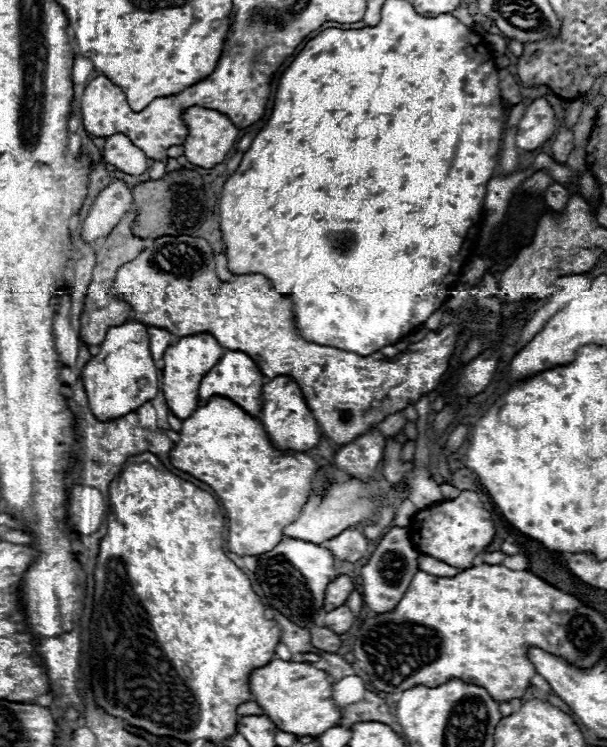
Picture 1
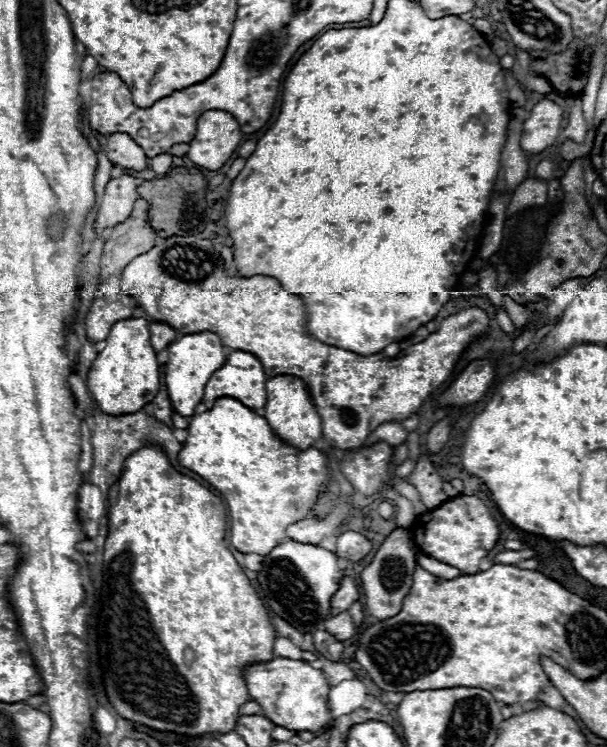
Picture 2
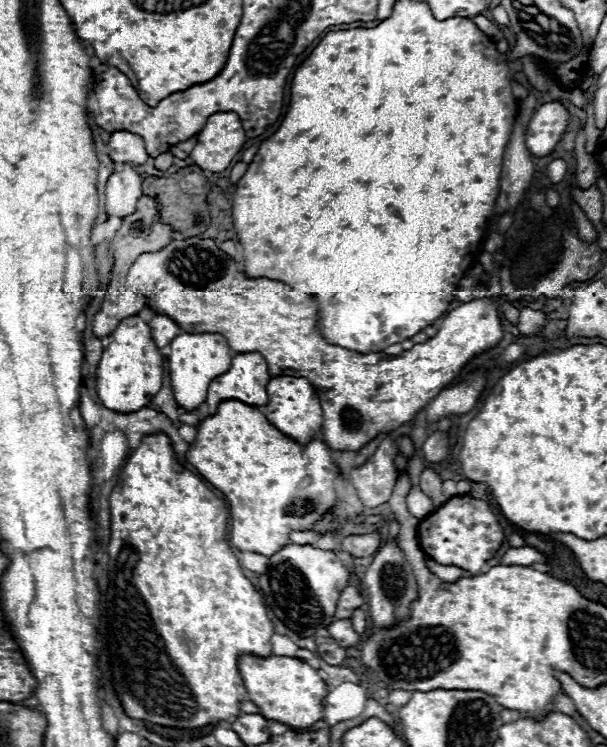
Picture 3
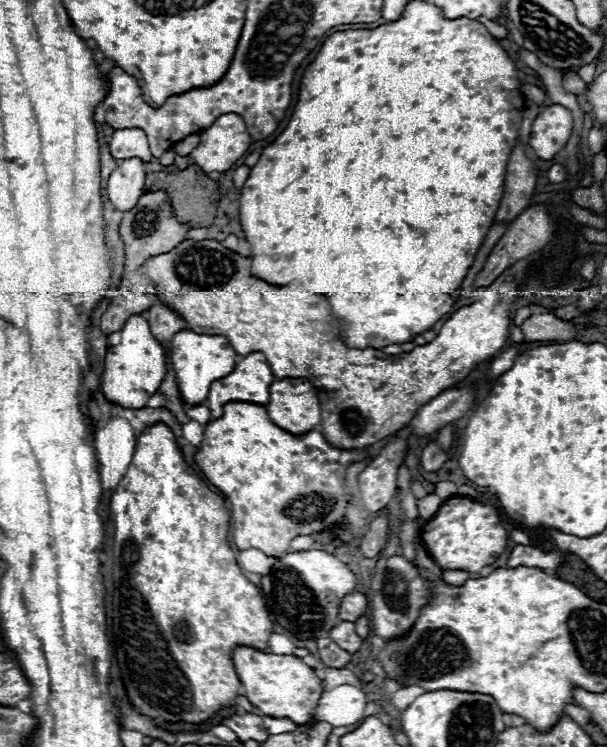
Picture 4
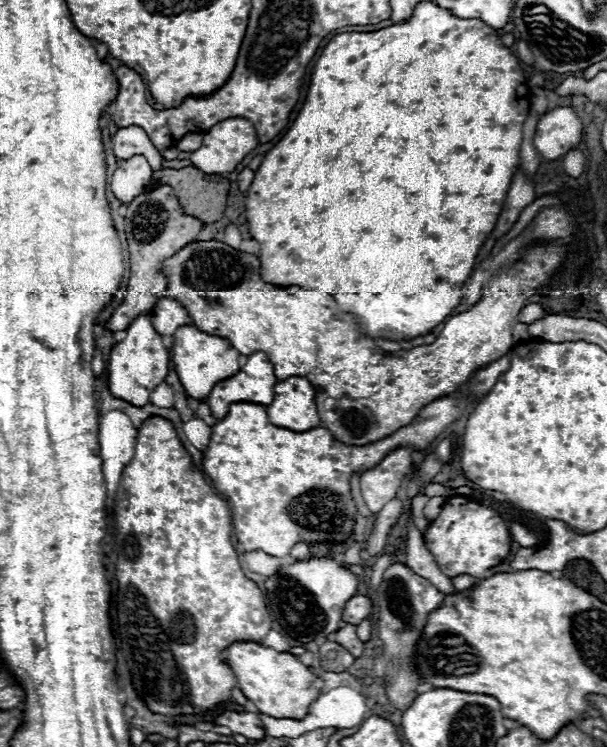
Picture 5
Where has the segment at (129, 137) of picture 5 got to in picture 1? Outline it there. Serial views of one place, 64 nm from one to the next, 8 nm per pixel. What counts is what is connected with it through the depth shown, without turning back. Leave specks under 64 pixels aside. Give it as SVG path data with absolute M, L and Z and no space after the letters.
M124 134L108 136L102 156L110 166L126 174L142 174L148 170L146 154L138 146L134 146Z

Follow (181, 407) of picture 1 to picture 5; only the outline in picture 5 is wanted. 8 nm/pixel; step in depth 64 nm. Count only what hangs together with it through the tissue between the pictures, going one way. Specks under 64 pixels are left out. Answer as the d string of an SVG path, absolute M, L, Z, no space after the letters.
M180 326L174 332L174 346L172 346L172 362L176 366L176 374L190 398L206 400L208 392L212 392L212 384L216 380L224 380L224 376L232 376L232 372L240 372L240 352L232 348L232 344L224 338L210 336L196 326Z

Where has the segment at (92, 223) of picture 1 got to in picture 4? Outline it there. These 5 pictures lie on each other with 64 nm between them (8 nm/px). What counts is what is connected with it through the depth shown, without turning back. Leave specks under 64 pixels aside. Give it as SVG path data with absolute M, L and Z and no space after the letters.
M128 158L112 172L108 186L108 198L116 210L130 210L138 198L146 192L146 168L140 158Z

